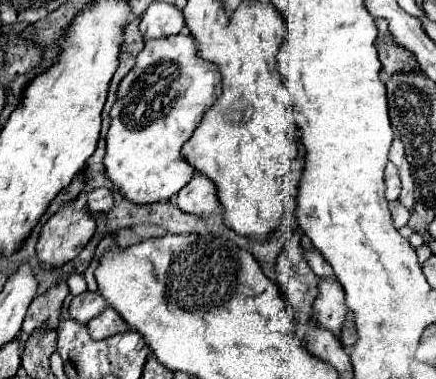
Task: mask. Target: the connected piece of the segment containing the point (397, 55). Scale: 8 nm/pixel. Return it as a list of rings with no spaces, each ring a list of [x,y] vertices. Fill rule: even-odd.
[[[376,19],[376,27],[378,27],[378,37],[376,37],[376,49],[380,49],[380,63],[382,69],[392,75],[396,71],[408,71],[408,69],[418,69],[416,59],[412,57],[412,53],[408,53],[406,49],[400,49],[400,45],[396,45],[394,37],[388,33],[388,23],[384,19]]]

